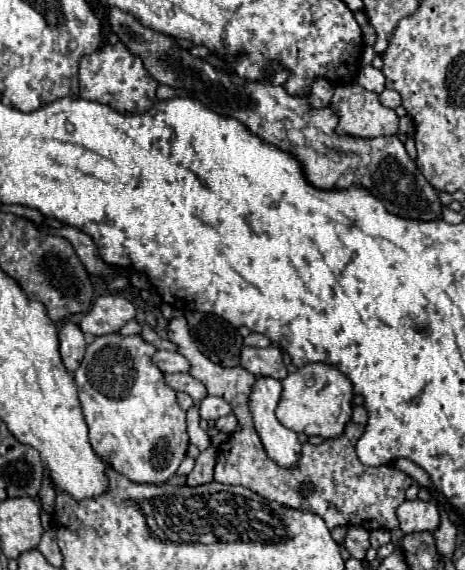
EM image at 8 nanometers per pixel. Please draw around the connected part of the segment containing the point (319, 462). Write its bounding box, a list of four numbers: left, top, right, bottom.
[169,316,413,530]

